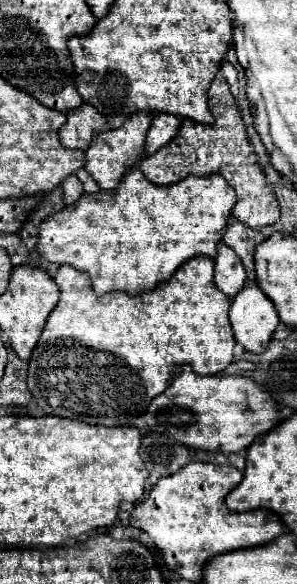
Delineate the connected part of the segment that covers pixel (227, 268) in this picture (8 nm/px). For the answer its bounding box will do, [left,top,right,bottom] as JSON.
[214,243,246,299]

